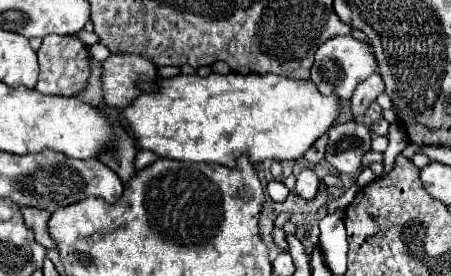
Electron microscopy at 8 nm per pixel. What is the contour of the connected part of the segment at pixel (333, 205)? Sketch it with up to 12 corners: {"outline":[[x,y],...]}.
{"outline":[[354,183],[341,197],[332,201],[327,213],[348,206],[360,189]]}

